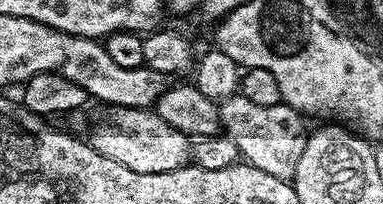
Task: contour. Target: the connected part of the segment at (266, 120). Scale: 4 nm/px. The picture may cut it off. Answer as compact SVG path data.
M241 93L223 100L218 108L225 132L237 145L245 162L277 179L290 181L295 178L297 167L306 152L309 140L308 131L304 129L306 121L301 112L283 103L276 106L253 104Z

